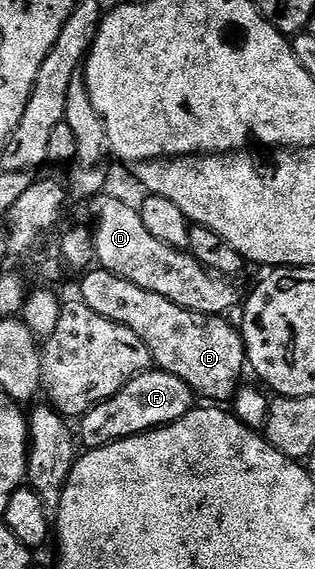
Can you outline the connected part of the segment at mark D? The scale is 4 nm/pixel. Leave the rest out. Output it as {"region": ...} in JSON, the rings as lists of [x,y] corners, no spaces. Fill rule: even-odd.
{"region":[[[103,196],[94,203],[95,222],[95,256],[98,265],[104,270],[121,276],[121,280],[129,280],[129,284],[137,284],[137,288],[145,288],[145,292],[157,292],[157,296],[165,296],[165,300],[173,300],[173,304],[181,304],[181,308],[189,308],[189,312],[201,312],[202,314],[226,315],[226,310],[231,310],[240,305],[241,294],[235,287],[234,281],[220,278],[211,270],[206,270],[187,250],[169,248],[161,240],[151,235],[141,221],[138,209],[134,205],[122,202],[119,198],[107,198]]]}

